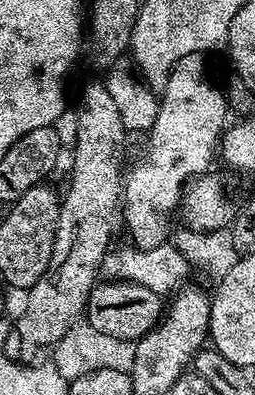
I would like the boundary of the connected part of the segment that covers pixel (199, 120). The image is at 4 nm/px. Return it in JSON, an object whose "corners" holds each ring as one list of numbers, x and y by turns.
{"corners":[[190,54,171,69,162,87,163,99,157,103,158,116,148,136,149,144,144,162,135,165,123,180,123,213,125,212,125,226,131,236,130,241,148,250,166,243,169,234,169,216,178,207,182,198,182,189,187,181,196,174,204,174,209,169,209,162,217,154,217,145,226,127,225,120,229,117,229,109,224,98,224,91,211,83,207,75,208,59,202,54]]}

